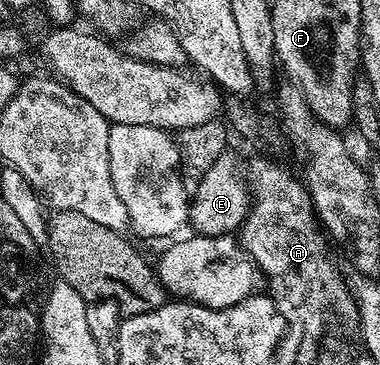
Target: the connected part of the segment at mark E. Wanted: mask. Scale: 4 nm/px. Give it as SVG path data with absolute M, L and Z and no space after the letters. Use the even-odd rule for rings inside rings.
M224 149L221 157L213 161L209 169L194 184L193 194L189 199L189 227L194 234L221 237L235 235L247 214L251 212L253 191L249 186L245 167L239 164L239 159L230 149Z

